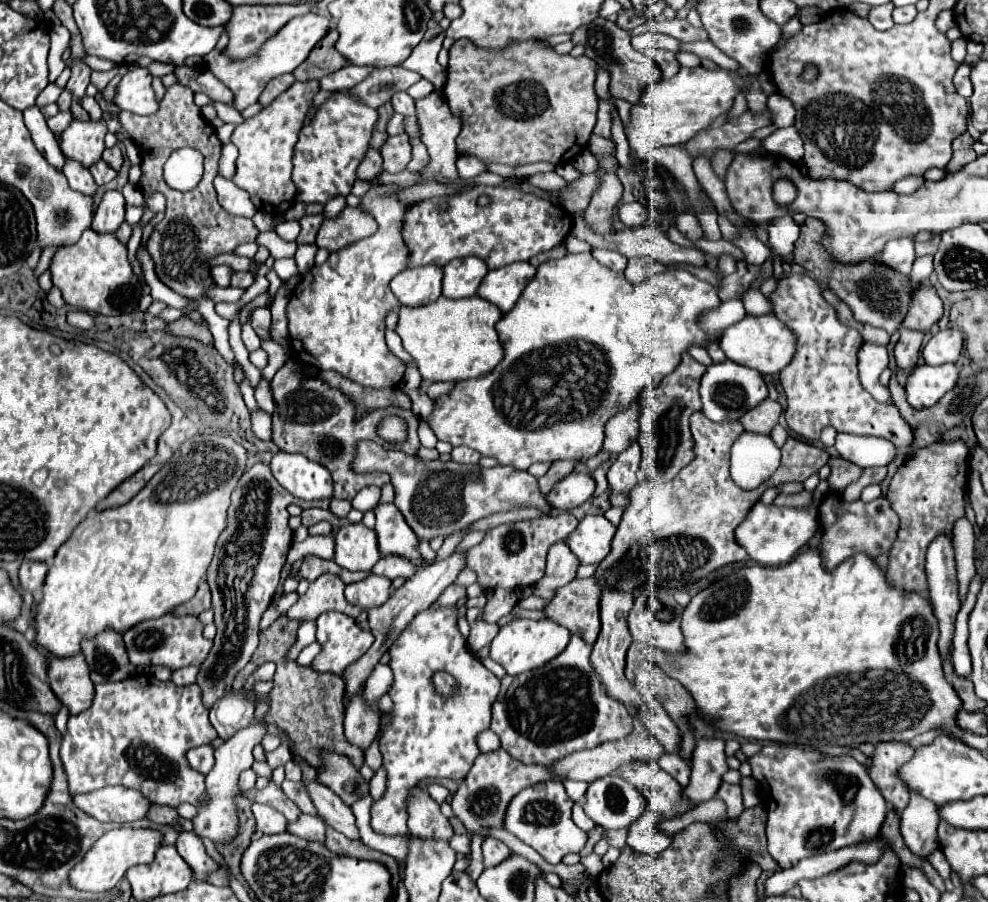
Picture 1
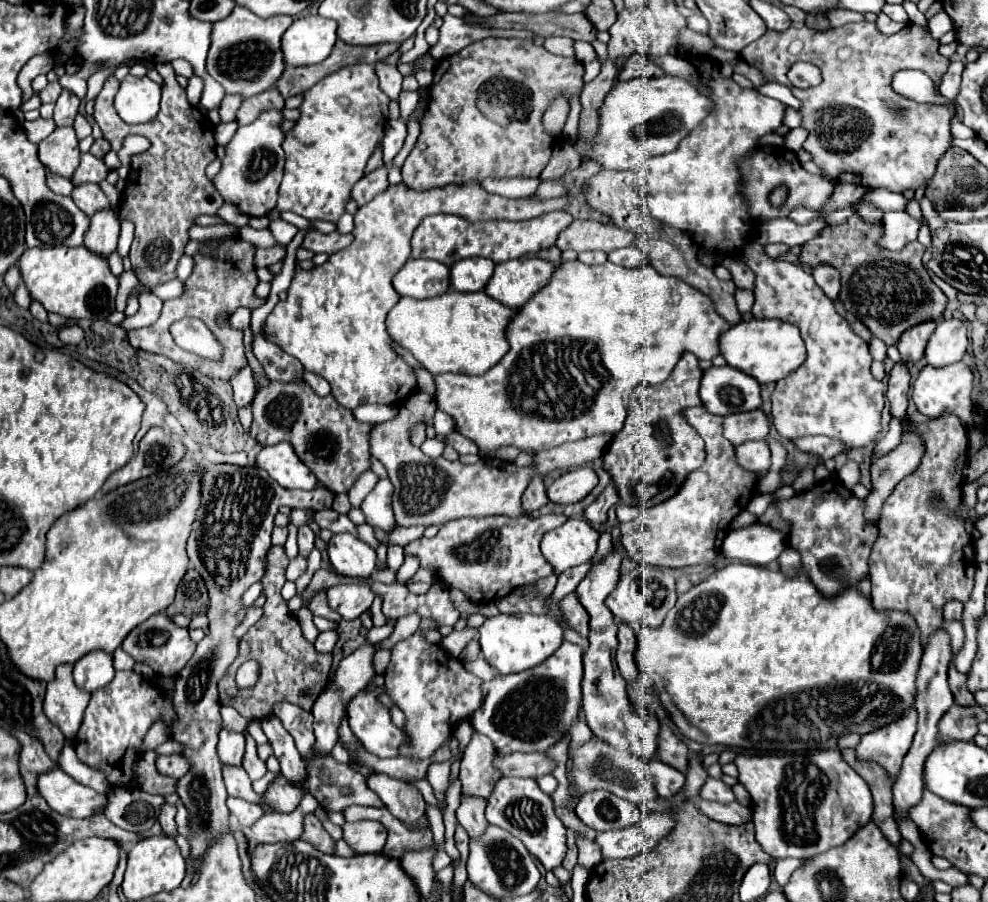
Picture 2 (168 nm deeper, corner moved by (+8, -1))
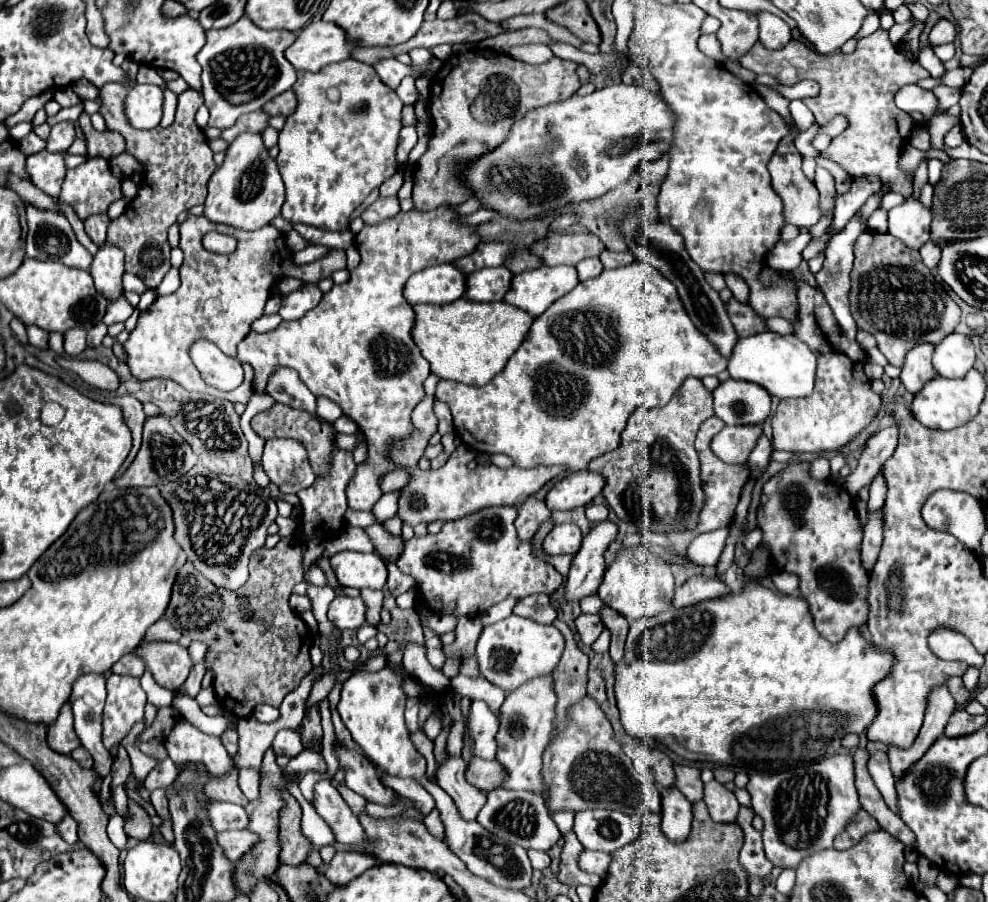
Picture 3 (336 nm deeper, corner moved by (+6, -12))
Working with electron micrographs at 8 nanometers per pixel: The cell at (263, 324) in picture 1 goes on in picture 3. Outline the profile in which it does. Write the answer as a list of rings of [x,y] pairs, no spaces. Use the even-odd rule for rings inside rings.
[[[278,367],[268,377],[266,395],[270,395],[274,401],[290,405],[294,409],[304,409],[310,413],[314,413],[314,409],[316,409],[316,397],[302,383],[298,373],[290,367]]]

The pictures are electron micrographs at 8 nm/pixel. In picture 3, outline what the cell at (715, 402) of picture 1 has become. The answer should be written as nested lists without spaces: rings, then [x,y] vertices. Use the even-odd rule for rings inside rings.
[[[728,379],[714,389],[714,415],[726,425],[764,423],[770,415],[770,395],[756,383]]]

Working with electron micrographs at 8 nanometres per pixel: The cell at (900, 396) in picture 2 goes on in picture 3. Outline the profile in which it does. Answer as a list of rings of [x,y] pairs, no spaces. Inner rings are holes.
[[[890,425],[886,429],[880,429],[868,443],[864,445],[864,451],[858,459],[858,467],[844,479],[846,491],[856,497],[858,489],[870,485],[874,475],[884,467],[886,459],[894,453],[898,445],[898,427]]]

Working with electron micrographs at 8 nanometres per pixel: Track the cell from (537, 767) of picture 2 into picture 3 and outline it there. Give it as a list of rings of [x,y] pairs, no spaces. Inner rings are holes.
[[[476,757],[468,765],[466,779],[474,787],[478,787],[480,791],[492,791],[492,789],[502,787],[502,783],[506,781],[506,771],[496,761],[486,761],[486,759],[478,759]]]

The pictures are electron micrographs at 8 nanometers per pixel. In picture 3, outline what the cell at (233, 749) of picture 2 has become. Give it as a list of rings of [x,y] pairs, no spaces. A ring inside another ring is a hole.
[[[226,731],[224,735],[222,735],[222,743],[224,743],[224,747],[226,747],[226,751],[234,757],[236,753],[238,753],[238,733],[236,731]]]

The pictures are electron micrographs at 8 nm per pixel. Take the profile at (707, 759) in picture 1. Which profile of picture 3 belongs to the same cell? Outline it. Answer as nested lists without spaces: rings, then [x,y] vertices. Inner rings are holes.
[[[582,851],[580,855],[580,867],[588,873],[598,873],[598,875],[606,875],[608,867],[612,863],[612,855],[606,851]]]

